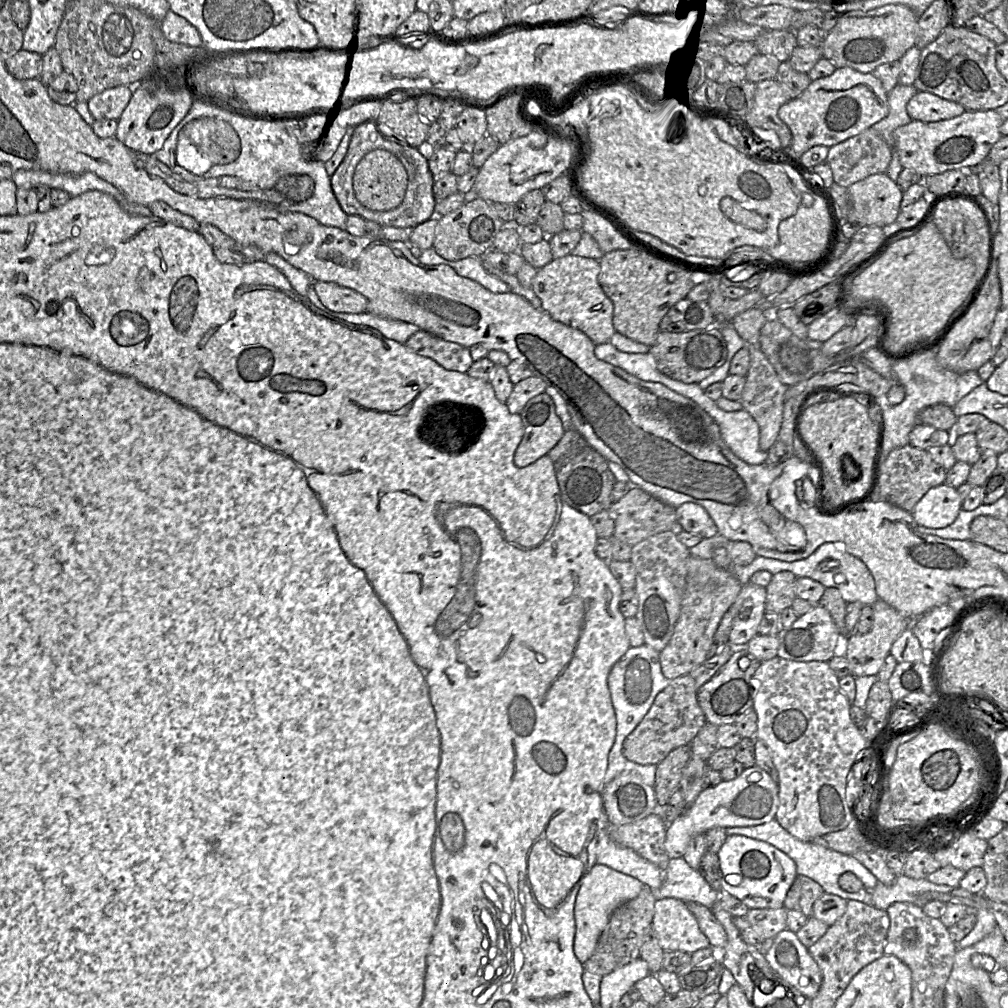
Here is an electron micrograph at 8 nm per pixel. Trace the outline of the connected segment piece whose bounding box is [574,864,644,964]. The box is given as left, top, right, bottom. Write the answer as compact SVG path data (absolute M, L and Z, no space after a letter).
M595 864L585 875L574 906L576 925L574 953L582 964L586 963L594 953L612 913L625 902L637 897L643 886L644 884L638 879L602 864Z

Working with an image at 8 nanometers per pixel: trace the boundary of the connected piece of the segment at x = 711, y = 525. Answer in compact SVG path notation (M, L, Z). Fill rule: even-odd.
M687 502L676 508L677 522L686 532L702 538L718 534L718 528L708 512L699 504Z

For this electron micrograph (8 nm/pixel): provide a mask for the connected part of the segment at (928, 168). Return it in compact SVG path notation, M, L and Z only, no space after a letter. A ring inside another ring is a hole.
M966 110L954 118L936 122L912 120L894 131L900 163L903 168L914 169L922 175L955 169L967 172L986 159L1002 136L1000 126L1004 120L996 110Z

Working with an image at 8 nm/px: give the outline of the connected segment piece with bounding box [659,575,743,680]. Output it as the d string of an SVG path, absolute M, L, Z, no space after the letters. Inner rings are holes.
M734 575L722 586L700 586L687 583L674 633L659 654L662 673L666 678L673 680L685 675L707 660L707 653L718 626L725 613L734 604L742 586Z

